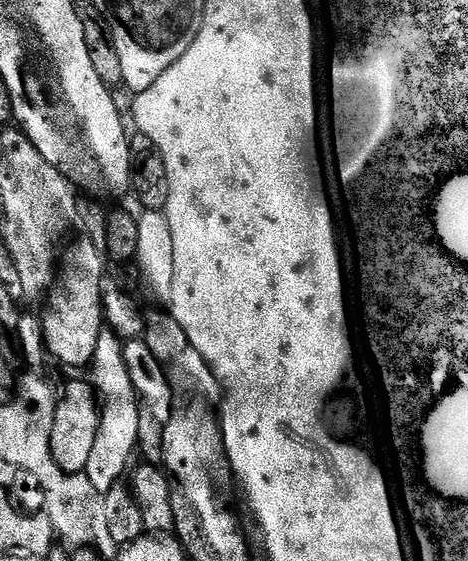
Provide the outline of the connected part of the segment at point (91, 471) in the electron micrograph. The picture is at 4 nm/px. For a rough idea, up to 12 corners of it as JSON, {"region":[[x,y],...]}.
{"region":[[98,336],[92,385],[104,412],[85,475],[106,495],[138,449],[122,350]]}

